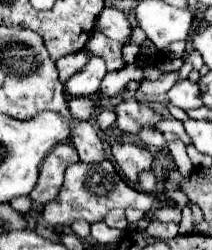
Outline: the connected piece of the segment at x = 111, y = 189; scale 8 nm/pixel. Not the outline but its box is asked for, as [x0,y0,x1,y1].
[42,158,156,228]

